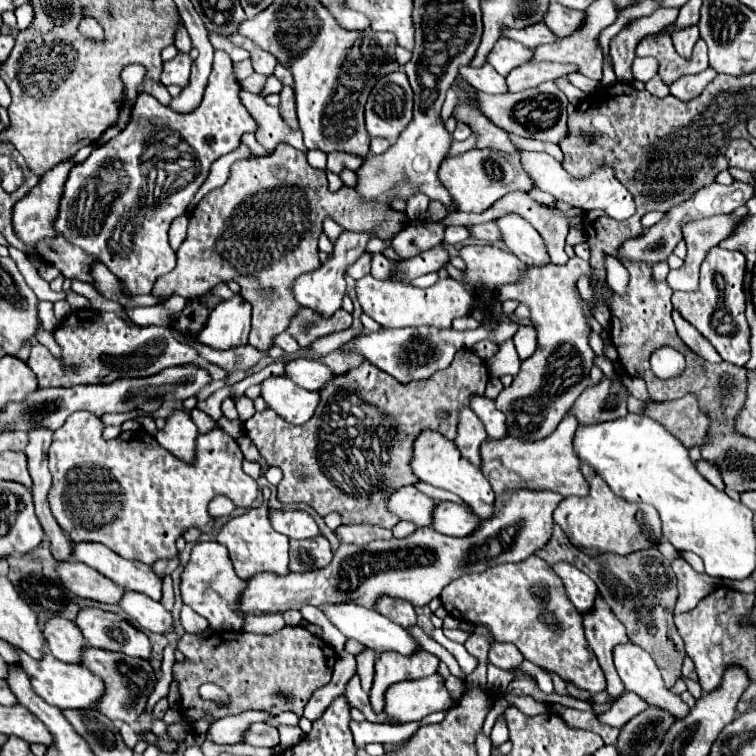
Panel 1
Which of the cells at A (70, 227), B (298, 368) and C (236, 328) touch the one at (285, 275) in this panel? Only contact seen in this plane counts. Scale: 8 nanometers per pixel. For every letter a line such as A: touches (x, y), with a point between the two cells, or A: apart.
A: touches (166, 273)
B: apart
C: touches (251, 314)

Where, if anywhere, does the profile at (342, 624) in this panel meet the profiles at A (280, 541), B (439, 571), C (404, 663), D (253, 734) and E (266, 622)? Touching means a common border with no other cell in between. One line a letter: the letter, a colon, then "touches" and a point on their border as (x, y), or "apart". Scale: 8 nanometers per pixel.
A: apart
B: touches (348, 603)
C: touches (399, 653)
D: apart
E: apart

